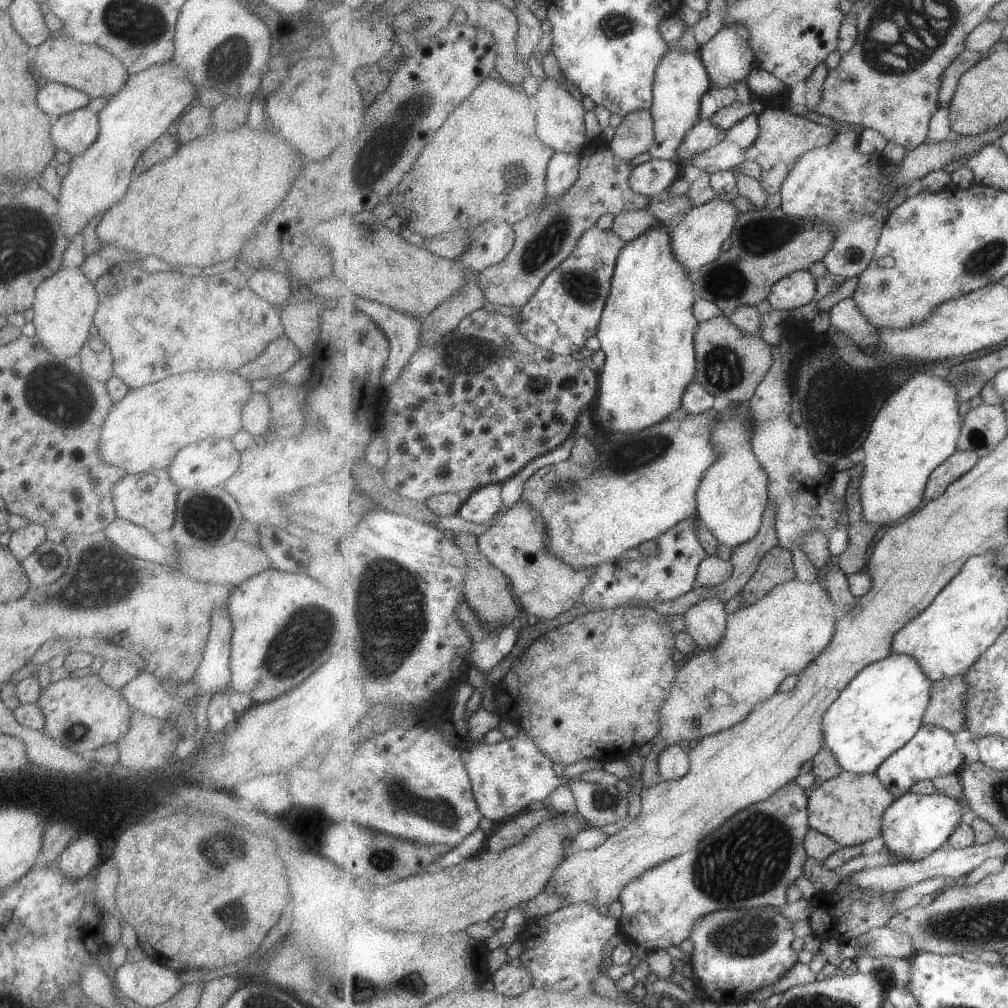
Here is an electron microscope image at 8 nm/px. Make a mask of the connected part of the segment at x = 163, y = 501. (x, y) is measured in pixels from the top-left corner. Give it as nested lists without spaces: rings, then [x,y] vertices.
[[[154,469],[152,472],[125,475],[110,489],[116,519],[125,520],[135,527],[147,530],[151,535],[169,530],[174,522],[175,486],[170,482],[166,470]]]

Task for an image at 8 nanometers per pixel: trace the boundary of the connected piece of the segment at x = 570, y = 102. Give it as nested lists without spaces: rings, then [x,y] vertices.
[[[543,78],[542,86],[537,94],[539,104],[539,128],[540,140],[555,152],[565,152],[581,156],[587,148],[585,140],[585,108],[582,102],[573,96],[572,92],[565,90],[564,84],[559,85],[551,78]]]

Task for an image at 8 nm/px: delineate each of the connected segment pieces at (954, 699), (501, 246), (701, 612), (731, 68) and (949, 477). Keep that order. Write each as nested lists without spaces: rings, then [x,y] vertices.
[[[963,676],[935,681],[922,725],[940,727],[951,733],[966,730],[968,683]]]
[[[500,219],[488,221],[469,231],[474,236],[474,244],[458,261],[464,268],[477,272],[502,262],[516,242],[514,226]]]
[[[720,597],[702,599],[683,617],[686,620],[686,632],[696,642],[698,649],[711,649],[723,641],[728,628],[728,616],[727,606],[725,606],[725,602]]]
[[[742,25],[723,26],[699,49],[713,86],[726,88],[748,80],[757,64],[749,38]]]
[[[959,449],[938,468],[934,469],[929,480],[925,503],[943,495],[959,478],[967,475],[979,463],[980,457],[974,451]]]

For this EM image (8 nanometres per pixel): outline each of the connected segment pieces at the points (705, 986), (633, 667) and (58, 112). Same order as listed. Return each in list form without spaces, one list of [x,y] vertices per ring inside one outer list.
[[[772,905],[714,911],[694,925],[690,939],[694,946],[691,955],[694,982],[702,994],[718,1006],[747,1002],[759,990],[780,982],[791,968],[802,962],[800,952],[793,948],[793,921],[784,916],[783,908]]]
[[[633,605],[630,607],[618,607],[617,609],[595,610],[578,617],[569,624],[555,628],[532,644],[521,656],[521,661],[514,665],[509,675],[505,676],[503,681],[494,686],[496,702],[499,702],[497,714],[502,720],[510,720],[521,726],[534,739],[537,747],[542,752],[545,752],[558,766],[566,763],[575,763],[587,758],[601,762],[624,758],[635,752],[635,750],[640,749],[642,745],[651,742],[660,732],[661,718],[659,710],[669,697],[675,676],[678,675],[679,670],[679,663],[673,662],[673,652],[675,652],[675,638],[673,638],[671,626],[667,624],[667,618],[658,611],[649,608],[649,606]]]
[[[47,82],[37,94],[39,110],[52,118],[61,117],[73,110],[84,108],[89,103],[88,97],[79,90],[69,86]]]

